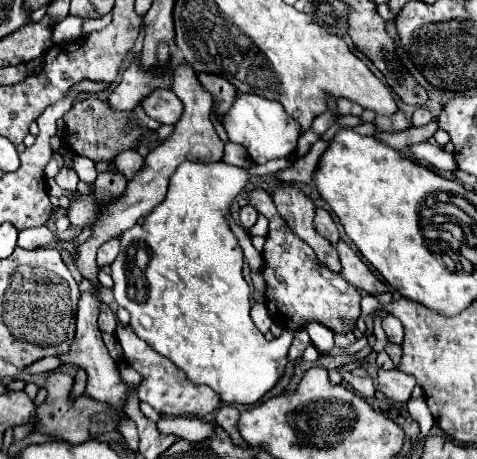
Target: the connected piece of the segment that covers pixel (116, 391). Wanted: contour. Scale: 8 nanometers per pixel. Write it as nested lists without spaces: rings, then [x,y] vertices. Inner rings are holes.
[[[82,292],[78,300],[78,310],[76,310],[76,336],[74,344],[68,350],[68,362],[76,362],[76,366],[84,368],[88,374],[88,386],[86,392],[94,400],[102,400],[112,404],[116,410],[122,410],[122,402],[126,398],[126,384],[122,382],[114,360],[110,358],[104,342],[102,342],[102,332],[98,330],[98,314],[100,314],[100,298],[94,292]]]

